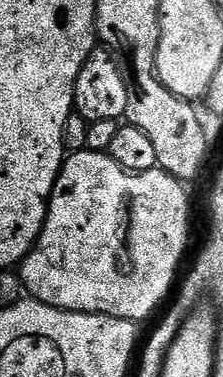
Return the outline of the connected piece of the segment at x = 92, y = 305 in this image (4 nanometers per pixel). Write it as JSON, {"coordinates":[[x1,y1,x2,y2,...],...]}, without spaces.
{"coordinates":[[85,148,71,152,62,162,62,170,58,173,53,191,50,192,50,206,46,212,46,222,38,242,20,265,20,276,25,292,35,301,52,305,56,309,67,309,69,313,103,313,105,317,119,317,135,323,142,323,145,317,152,316,154,312,157,314,158,304,162,300,165,302,171,296,179,280,178,268,182,265,182,256,185,255,186,244,190,241,190,197,186,194,186,189,187,186,178,178,158,167,131,171,123,169,106,151]]}

